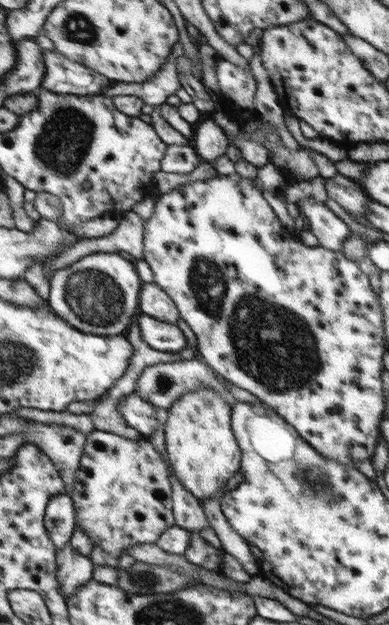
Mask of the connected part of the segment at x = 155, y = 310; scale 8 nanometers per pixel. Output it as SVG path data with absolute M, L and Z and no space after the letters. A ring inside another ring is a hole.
M156 282L146 283L141 290L142 314L162 322L178 324L181 312L174 299Z

